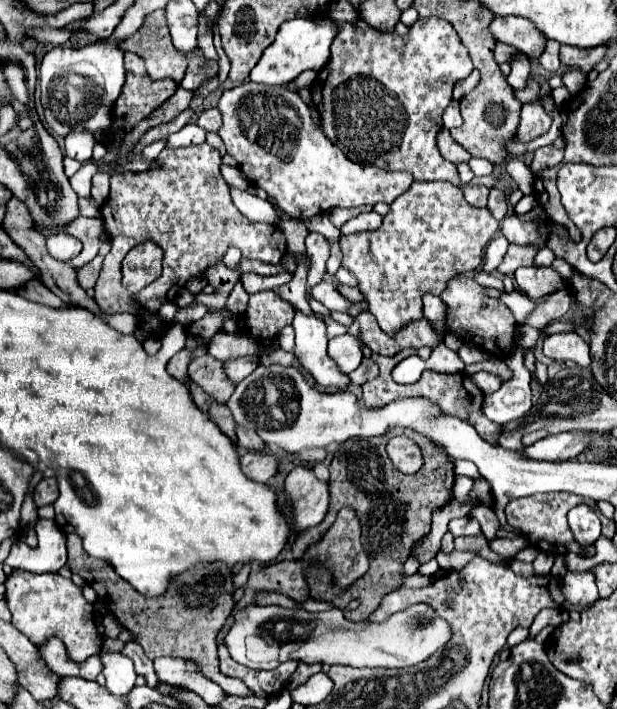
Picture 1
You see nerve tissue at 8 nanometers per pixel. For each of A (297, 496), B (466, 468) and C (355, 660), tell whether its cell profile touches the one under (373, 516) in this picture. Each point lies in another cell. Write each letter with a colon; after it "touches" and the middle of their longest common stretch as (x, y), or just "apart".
A: touches (329, 495)
B: touches (453, 469)
C: touches (353, 620)

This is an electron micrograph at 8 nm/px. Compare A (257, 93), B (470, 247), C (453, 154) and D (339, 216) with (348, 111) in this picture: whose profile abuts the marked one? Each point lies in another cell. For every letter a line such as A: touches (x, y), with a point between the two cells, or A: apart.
A: touches (357, 162)
B: touches (437, 180)
C: touches (440, 151)
D: apart

